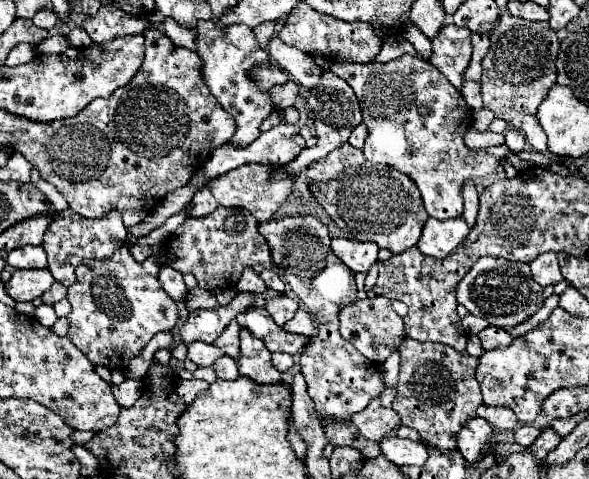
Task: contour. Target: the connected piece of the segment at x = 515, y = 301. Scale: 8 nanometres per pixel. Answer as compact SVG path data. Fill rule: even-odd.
M482 257L466 273L458 285L458 303L464 305L472 315L484 317L496 327L514 327L534 315L542 303L542 287L532 279L530 267L524 263L508 261L502 257Z

